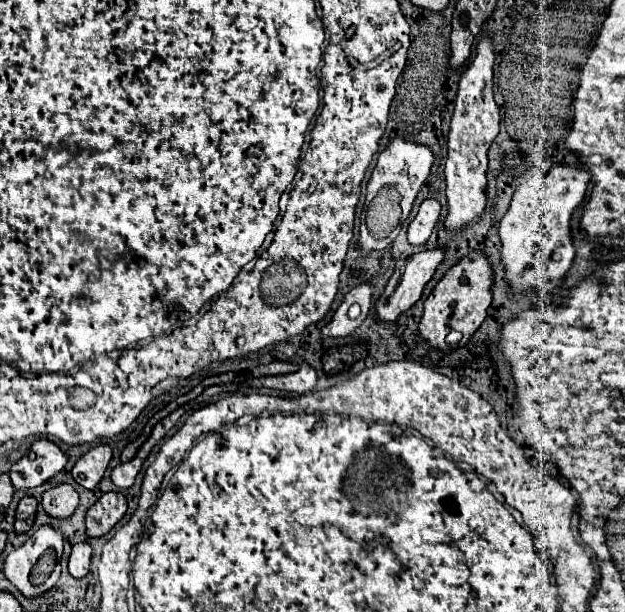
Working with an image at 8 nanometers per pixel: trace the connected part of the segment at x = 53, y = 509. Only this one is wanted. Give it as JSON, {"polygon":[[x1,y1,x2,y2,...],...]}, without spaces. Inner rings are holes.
{"polygon":[[58,483,42,495,42,507,52,517,70,517,78,507,78,493,68,483]]}

